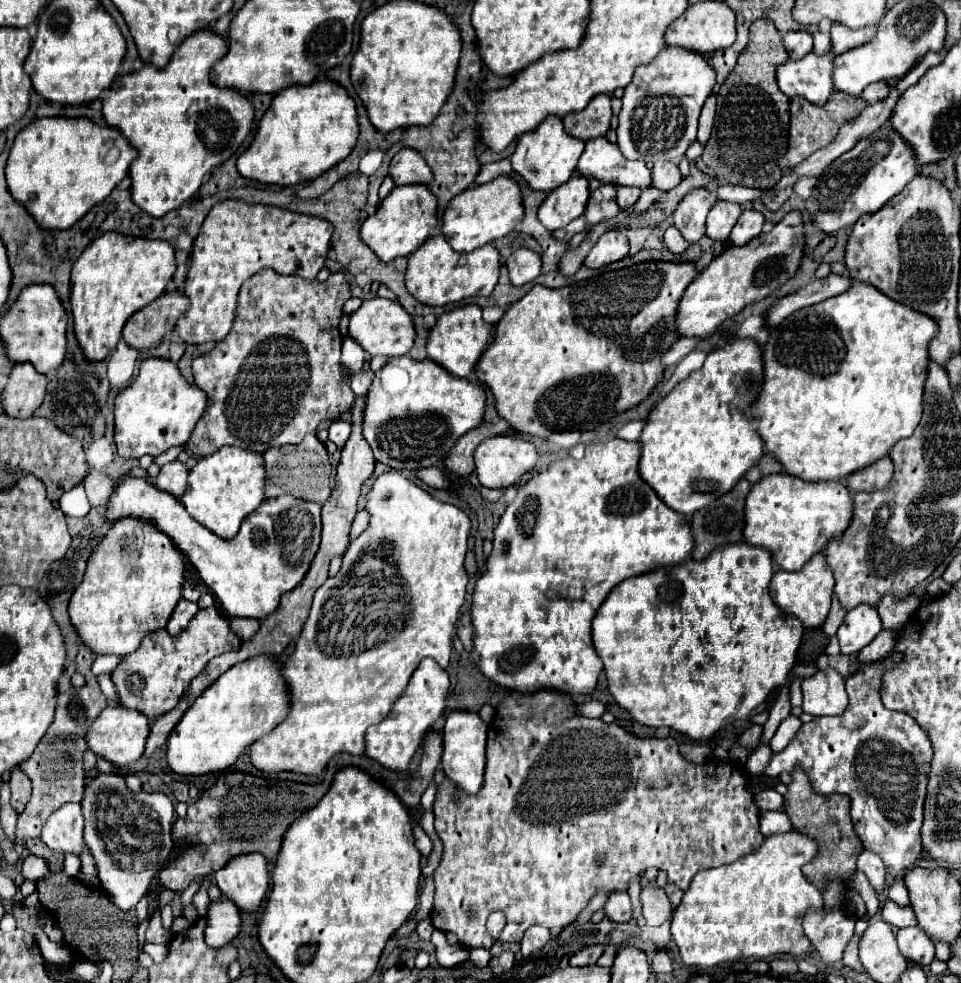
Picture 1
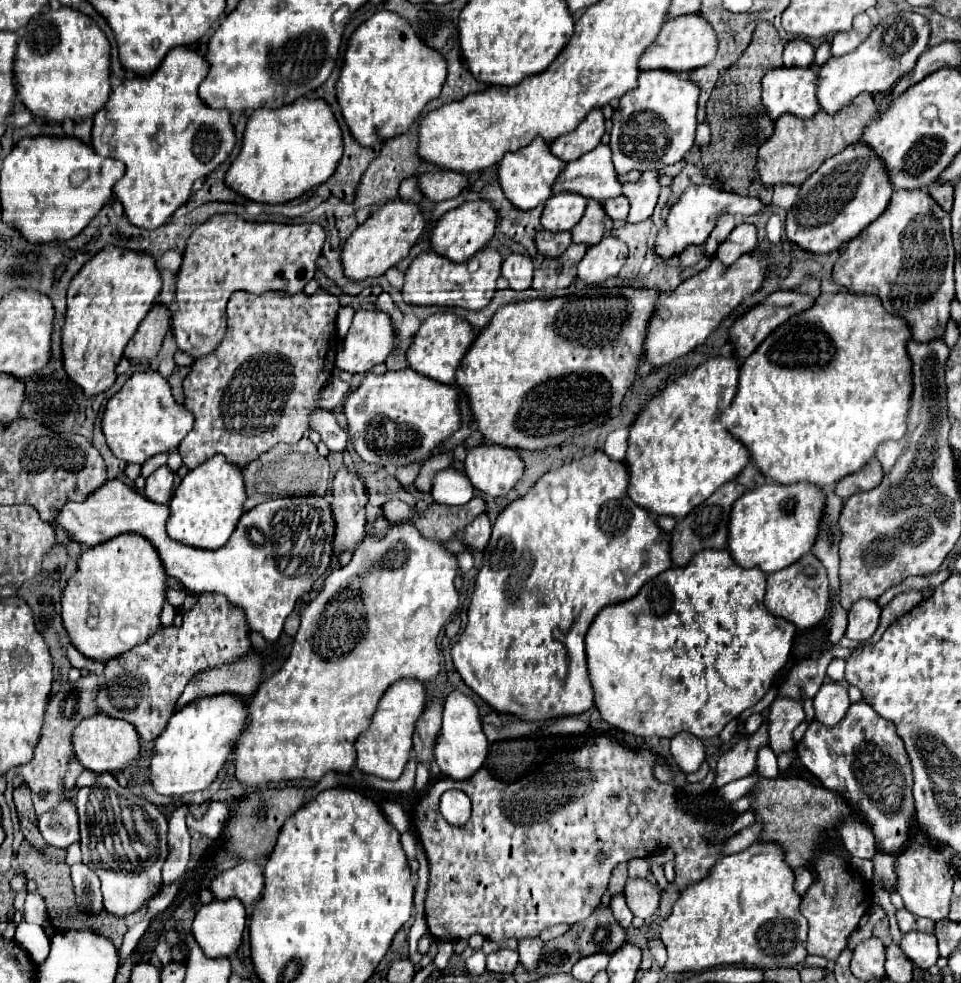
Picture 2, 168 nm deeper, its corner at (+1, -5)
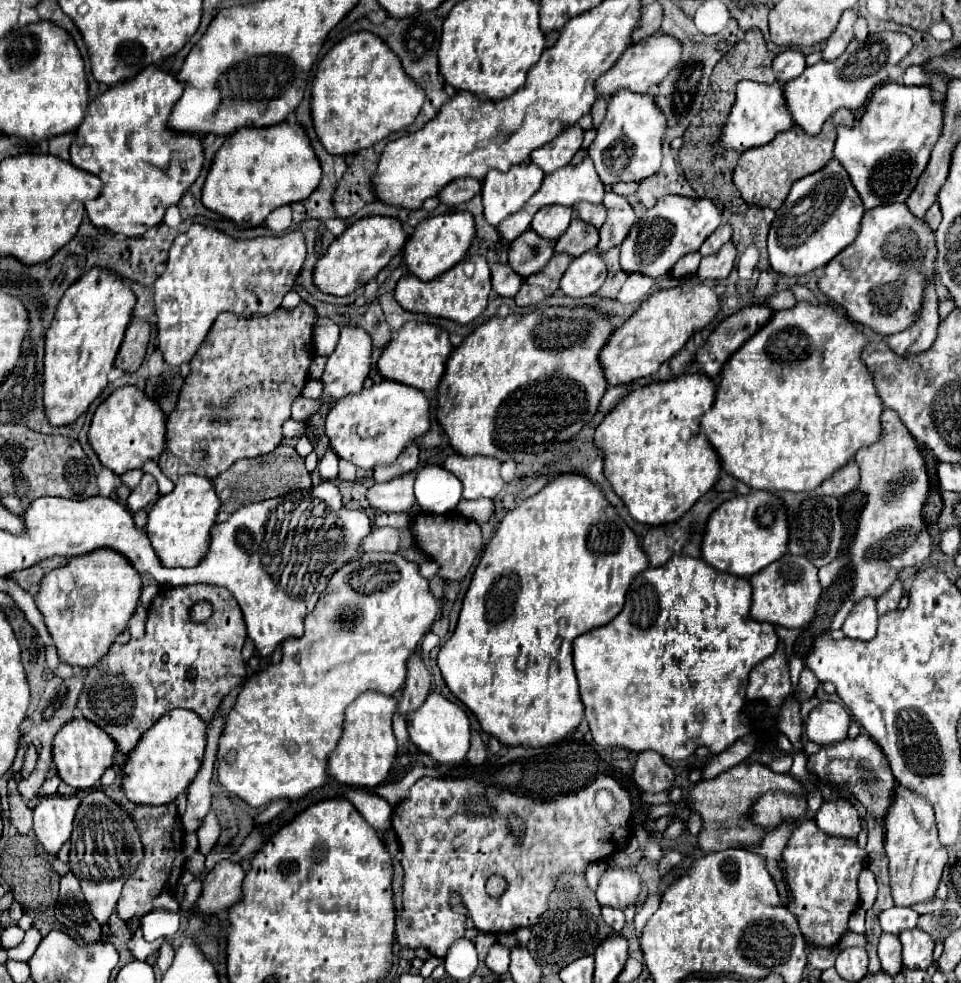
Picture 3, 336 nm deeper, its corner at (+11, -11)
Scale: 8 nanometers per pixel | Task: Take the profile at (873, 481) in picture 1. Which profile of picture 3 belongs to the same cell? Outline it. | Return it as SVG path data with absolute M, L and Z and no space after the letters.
M851 460L849 464L845 464L843 468L839 468L829 480L825 480L821 484L821 492L825 492L825 496L835 496L841 498L849 492L853 492L859 486L859 468L857 464Z

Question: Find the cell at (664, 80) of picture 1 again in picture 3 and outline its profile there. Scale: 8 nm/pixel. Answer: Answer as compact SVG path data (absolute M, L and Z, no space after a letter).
M619 90L611 96L605 120L597 128L597 138L589 146L589 156L595 162L595 170L603 184L645 180L653 176L663 162L663 140L665 140L665 116L657 108L653 94L637 94Z

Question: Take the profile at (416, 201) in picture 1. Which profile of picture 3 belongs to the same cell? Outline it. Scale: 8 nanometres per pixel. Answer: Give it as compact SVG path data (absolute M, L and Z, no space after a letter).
M367 216L353 222L335 242L327 248L327 252L317 260L313 270L313 282L321 292L335 296L349 296L357 288L365 286L371 278L375 278L389 260L401 252L407 242L407 234L399 218L393 216Z

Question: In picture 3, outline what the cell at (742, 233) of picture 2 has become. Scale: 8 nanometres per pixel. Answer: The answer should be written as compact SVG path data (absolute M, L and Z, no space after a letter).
M729 242L717 254L705 256L701 260L697 276L701 280L725 280L729 276L729 272L733 270L735 258L737 258L737 246L733 242Z

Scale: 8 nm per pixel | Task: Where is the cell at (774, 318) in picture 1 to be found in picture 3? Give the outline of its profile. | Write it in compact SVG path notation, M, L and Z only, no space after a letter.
M745 306L739 312L725 318L715 332L707 338L705 346L697 350L697 364L711 380L719 382L721 370L727 360L751 338L755 336L775 314L773 308L761 306Z

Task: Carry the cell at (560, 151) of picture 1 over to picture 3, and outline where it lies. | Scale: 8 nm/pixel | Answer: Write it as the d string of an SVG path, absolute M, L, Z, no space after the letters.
M533 162L515 164L509 168L509 172L489 170L481 190L487 222L497 226L507 216L517 214L539 190L543 176L543 170Z

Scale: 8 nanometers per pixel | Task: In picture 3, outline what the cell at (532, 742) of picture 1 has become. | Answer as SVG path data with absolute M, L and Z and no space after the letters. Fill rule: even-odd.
M599 774L591 784L587 784L585 788L581 788L581 790L577 790L577 792L569 792L569 794L563 794L563 796L559 796L559 798L545 800L545 802L543 802L543 800L529 798L529 796L519 796L519 794L513 794L513 792L509 792L509 790L499 790L499 788L495 788L495 786L483 786L483 784L471 782L471 780L467 780L467 778L465 778L465 780L441 780L441 778L421 778L421 780L417 780L415 786L409 790L407 798L401 800L401 802L393 808L393 818L391 818L393 830L397 832L397 838L399 838L399 844L401 844L401 854L403 854L403 858L401 858L401 864L403 864L403 914L397 916L397 924L395 924L397 940L401 942L401 946L409 946L409 948L419 948L419 946L421 946L421 948L427 948L433 956L445 958L449 946L451 946L455 940L463 938L463 922L461 922L461 916L455 914L455 912L451 910L451 906L449 906L449 892L451 892L451 890L459 892L461 900L463 900L463 904L467 906L467 910L469 910L469 914L471 914L471 918L473 918L473 922L475 922L475 928L477 928L479 932L485 932L485 934L503 934L503 932L515 932L517 928L531 928L531 926L537 924L537 920L545 914L545 908L549 908L549 896L551 896L551 892L553 892L557 880L559 880L563 874L581 876L581 874L585 874L585 870L589 868L589 864L595 864L595 862L599 862L599 860L607 860L607 858L611 858L611 856L615 856L617 852L623 852L623 850L627 848L629 838L631 838L629 816L631 816L631 792L629 792L629 788L625 788L619 780L615 780L615 778L611 778L611 776L605 776L605 774ZM597 790L609 790L609 792L613 794L615 806L613 806L613 810L611 810L609 814L599 812L599 808L595 806L595 792L597 792ZM511 814L517 814L517 816L523 820L523 824L525 824L523 840L521 840L521 836L519 836L515 830L511 830L511 826L509 826L509 816L511 816ZM617 832L619 832L619 844L613 844L613 842L615 842L613 838L615 838ZM491 874L497 874L497 876L505 878L505 882L507 882L505 892L503 892L501 896L497 896L497 898L493 898L493 896L489 896L489 894L485 892L485 882L487 882L487 878L489 878Z

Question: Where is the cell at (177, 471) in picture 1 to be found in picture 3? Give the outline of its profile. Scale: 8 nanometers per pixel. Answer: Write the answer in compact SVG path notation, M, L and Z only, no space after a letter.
M143 474L139 486L131 492L131 496L127 498L127 508L137 512L141 508L151 506L155 500L159 498L159 488L157 488L157 480L151 474Z

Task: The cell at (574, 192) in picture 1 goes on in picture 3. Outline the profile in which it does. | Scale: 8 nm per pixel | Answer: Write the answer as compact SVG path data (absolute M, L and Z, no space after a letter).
M551 204L551 206L543 206L533 216L531 228L543 238L557 240L565 232L565 228L569 228L571 220L573 220L573 208L561 206L561 204L557 204L557 206Z

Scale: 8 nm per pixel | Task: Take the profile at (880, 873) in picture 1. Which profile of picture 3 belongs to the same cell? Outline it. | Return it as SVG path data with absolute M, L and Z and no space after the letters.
M845 800L823 802L815 816L815 822L829 836L857 840L857 834L861 832L859 812Z

